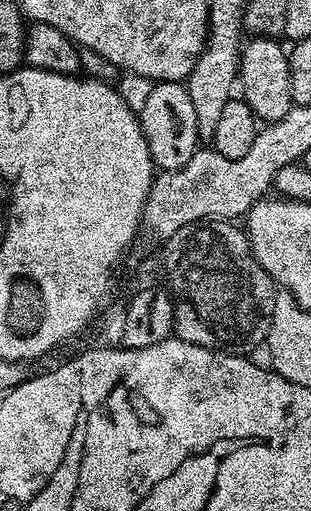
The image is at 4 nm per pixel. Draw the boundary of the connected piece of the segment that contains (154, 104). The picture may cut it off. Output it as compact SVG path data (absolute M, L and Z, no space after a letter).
M155 82L138 116L155 168L161 172L180 170L193 158L200 140L197 135L194 103L191 102L189 91L183 82Z

